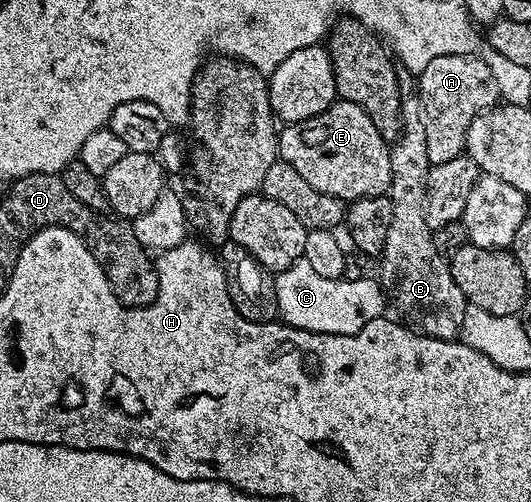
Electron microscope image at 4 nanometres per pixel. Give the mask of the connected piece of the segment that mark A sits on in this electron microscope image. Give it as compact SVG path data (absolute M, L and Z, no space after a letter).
M473 54L436 56L422 74L417 75L418 95L422 101L422 115L428 160L431 166L448 164L448 160L463 157L466 137L472 120L482 111L491 109L499 101L498 85L485 57Z

